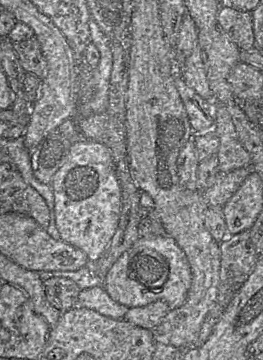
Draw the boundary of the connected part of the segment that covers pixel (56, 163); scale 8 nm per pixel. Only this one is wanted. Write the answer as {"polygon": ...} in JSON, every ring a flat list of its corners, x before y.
{"polygon":[[58,128,41,140,31,152,32,170,38,181,51,185,55,173,66,160,72,143]]}

